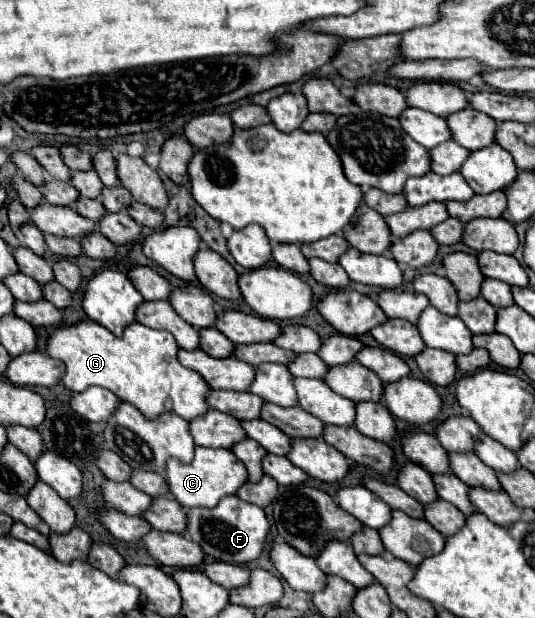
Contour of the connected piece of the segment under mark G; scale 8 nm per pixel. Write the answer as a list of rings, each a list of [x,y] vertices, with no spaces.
[[[92,319],[78,321],[74,325],[56,327],[46,341],[46,355],[66,365],[62,383],[70,391],[84,391],[98,385],[110,389],[122,401],[138,407],[148,419],[156,419],[160,413],[176,413],[190,421],[202,415],[206,405],[206,381],[196,371],[178,363],[178,345],[168,331],[152,329],[140,323],[130,323],[120,337]]]

